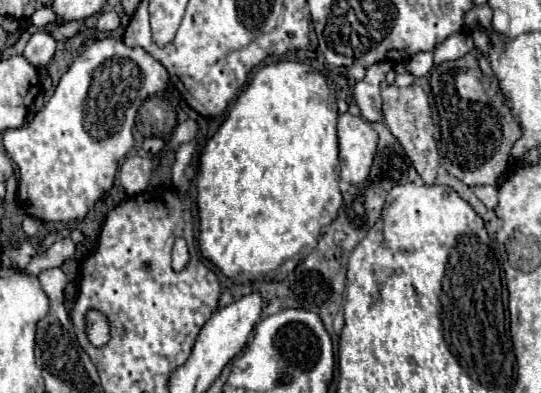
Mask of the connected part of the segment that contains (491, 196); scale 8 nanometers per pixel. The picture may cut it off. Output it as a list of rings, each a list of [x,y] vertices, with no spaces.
[[[473,186],[471,190],[487,208],[495,208],[495,204],[497,204],[497,188],[495,186]]]

